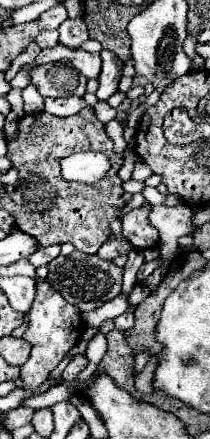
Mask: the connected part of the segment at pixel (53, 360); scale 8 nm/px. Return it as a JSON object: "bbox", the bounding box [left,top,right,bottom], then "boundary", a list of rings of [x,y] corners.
{"bbox":[21,283,83,389],"boundary":[[[49,283],[37,285],[37,295],[27,313],[27,321],[29,329],[23,333],[23,339],[31,343],[31,357],[21,367],[21,379],[23,379],[23,389],[35,389],[61,363],[63,353],[67,353],[77,343],[77,339],[83,333],[83,323],[79,319],[79,311],[71,307]]]}

